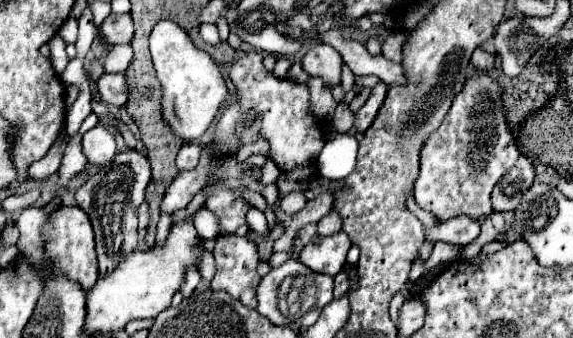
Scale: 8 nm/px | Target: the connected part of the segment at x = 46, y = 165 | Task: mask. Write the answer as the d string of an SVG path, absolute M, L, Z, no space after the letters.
M63 126L61 136L59 136L59 142L55 142L55 146L51 146L51 150L47 152L45 158L41 158L39 162L33 162L33 164L29 166L29 176L37 178L37 180L45 180L45 178L49 178L53 172L57 172L59 166L61 166L61 160L63 160L67 142L69 142L69 134L67 134L67 130L65 130L65 126Z

